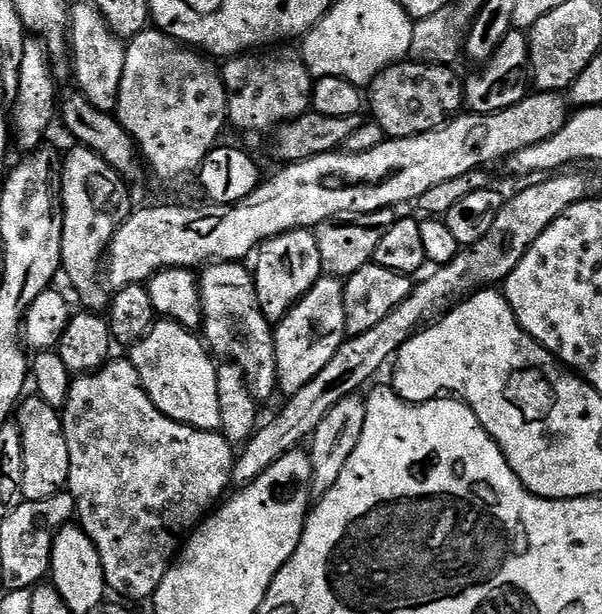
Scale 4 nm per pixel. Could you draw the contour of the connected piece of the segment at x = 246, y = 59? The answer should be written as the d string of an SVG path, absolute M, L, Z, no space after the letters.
M286 46L283 52L278 50L266 50L261 54L243 54L225 61L226 65L221 65L220 71L222 81L226 87L226 115L231 125L235 124L242 132L262 132L273 130L279 124L286 123L287 120L297 120L305 112L311 111L312 97L314 95L314 80L310 71L306 69L305 62L302 61L301 51Z

